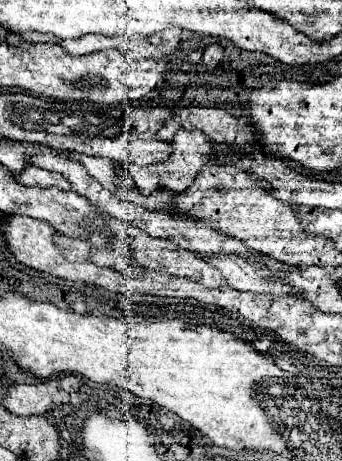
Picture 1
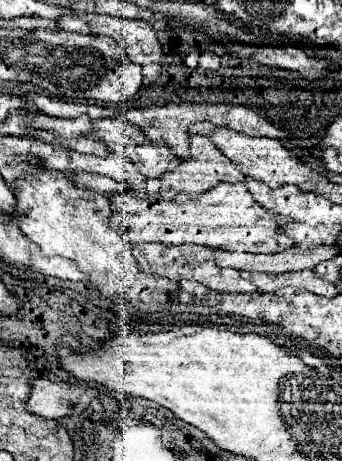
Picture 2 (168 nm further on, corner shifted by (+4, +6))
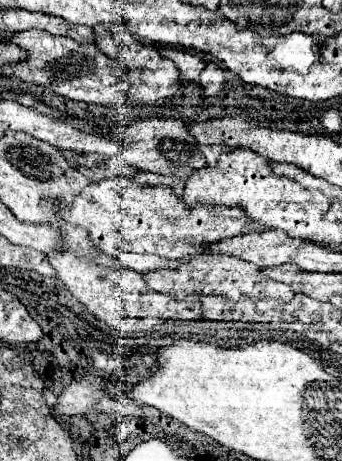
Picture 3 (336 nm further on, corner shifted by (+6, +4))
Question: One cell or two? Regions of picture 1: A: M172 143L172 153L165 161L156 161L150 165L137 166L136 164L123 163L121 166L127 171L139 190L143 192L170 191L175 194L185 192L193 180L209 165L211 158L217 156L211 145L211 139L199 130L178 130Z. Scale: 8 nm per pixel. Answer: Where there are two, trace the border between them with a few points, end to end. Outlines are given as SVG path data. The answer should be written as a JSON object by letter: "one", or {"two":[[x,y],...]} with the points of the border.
{"A":"one"}

